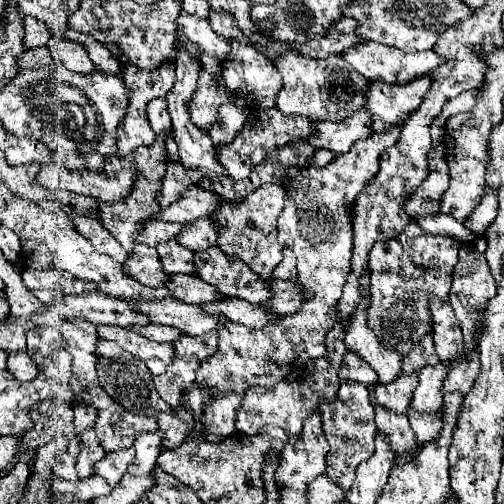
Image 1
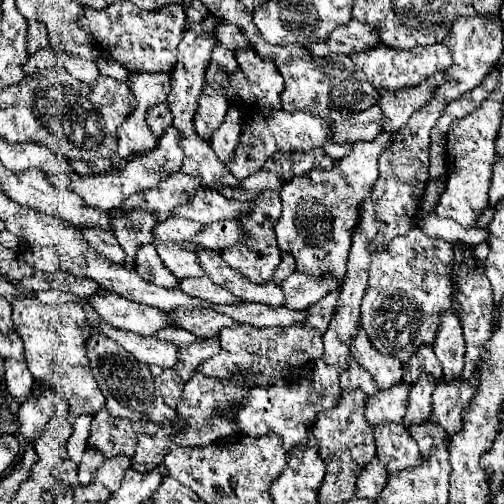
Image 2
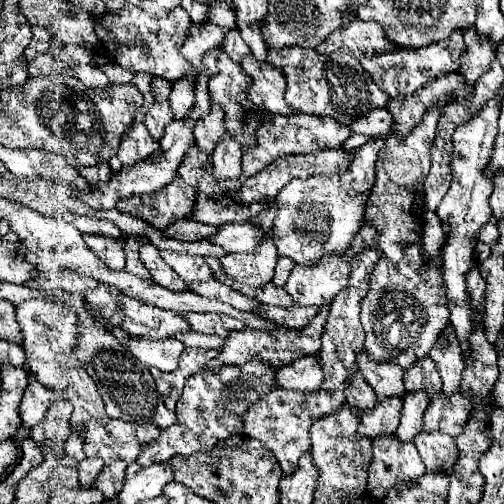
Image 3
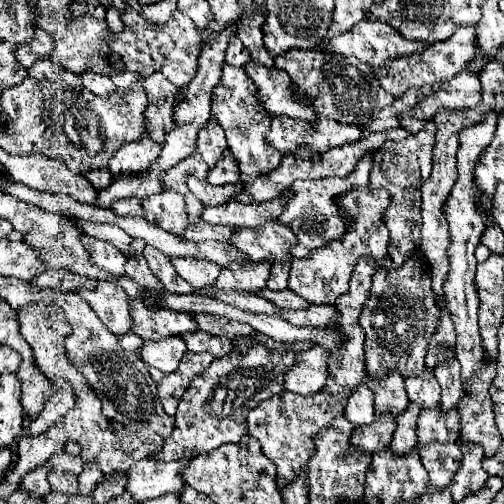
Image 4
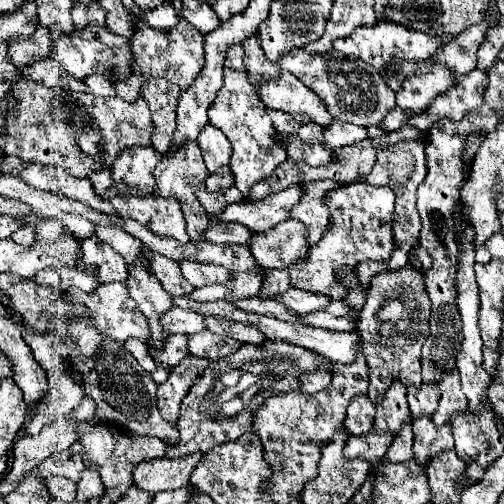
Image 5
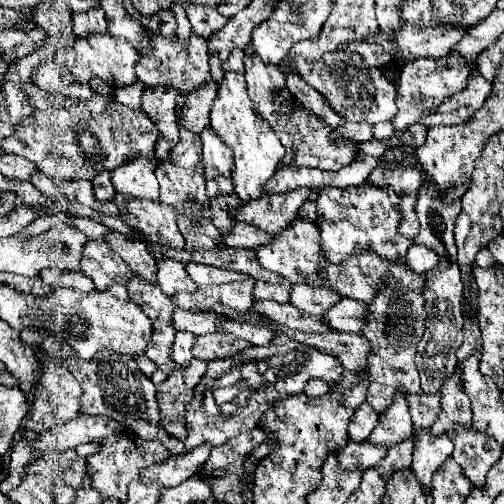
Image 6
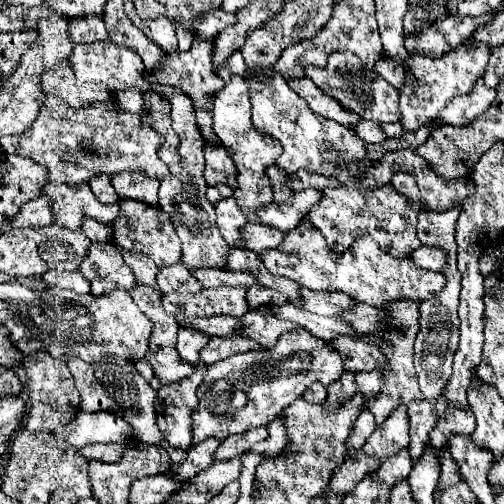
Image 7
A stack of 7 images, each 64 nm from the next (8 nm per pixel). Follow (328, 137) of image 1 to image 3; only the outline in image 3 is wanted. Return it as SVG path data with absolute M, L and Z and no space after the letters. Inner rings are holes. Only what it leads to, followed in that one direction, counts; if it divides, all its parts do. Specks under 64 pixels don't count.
M374 108L374 110L370 110L368 114L358 116L358 118L350 124L350 130L352 130L354 134L364 134L364 136L368 136L368 138L374 138L374 136L380 136L380 134L390 132L390 126L392 126L390 112L388 112L386 108Z

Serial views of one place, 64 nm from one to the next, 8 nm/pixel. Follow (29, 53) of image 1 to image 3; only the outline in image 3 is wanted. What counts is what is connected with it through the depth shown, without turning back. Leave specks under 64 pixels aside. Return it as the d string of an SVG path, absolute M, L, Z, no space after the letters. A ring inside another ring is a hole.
M44 52L44 54L36 56L28 64L29 76L48 76L48 72L56 72L56 58L50 52Z

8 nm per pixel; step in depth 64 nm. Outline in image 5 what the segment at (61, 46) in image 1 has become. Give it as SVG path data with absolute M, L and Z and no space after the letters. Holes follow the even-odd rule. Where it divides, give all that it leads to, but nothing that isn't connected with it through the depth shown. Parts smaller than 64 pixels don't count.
M86 76L84 78L84 84L88 86L88 92L94 94L94 96L116 96L116 90L114 90L114 84L110 80L106 80L104 76Z

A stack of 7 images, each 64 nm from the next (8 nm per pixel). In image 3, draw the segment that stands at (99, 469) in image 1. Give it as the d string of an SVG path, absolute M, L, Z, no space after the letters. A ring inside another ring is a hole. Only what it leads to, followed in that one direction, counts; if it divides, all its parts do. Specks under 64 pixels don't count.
M114 460L112 464L104 466L98 476L96 476L96 486L104 492L106 500L108 498L114 498L116 492L120 492L122 484L124 484L124 470L126 470L126 462L124 460Z

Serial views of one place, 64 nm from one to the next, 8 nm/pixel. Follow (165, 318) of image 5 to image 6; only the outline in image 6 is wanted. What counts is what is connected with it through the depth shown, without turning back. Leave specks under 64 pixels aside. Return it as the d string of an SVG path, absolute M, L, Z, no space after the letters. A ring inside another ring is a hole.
M176 308L172 314L174 328L192 332L194 336L216 332L216 322L220 322L220 320L228 320L228 318L208 314L208 312L192 312L192 310L184 310L184 308Z

